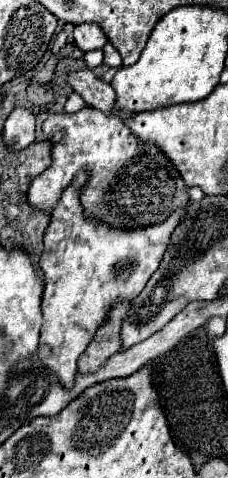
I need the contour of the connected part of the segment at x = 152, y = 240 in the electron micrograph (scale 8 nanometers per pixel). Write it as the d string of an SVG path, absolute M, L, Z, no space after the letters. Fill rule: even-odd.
M82 169L72 183L62 191L60 201L52 209L52 219L46 227L44 233L44 251L40 257L40 267L46 275L46 291L42 299L42 343L50 349L50 357L46 359L48 367L58 373L62 385L66 389L72 389L74 385L74 375L76 375L76 361L80 353L90 345L94 333L98 331L100 325L108 319L108 313L114 303L118 301L132 301L148 283L148 279L154 275L158 269L174 229L180 225L184 219L190 203L184 203L180 209L176 209L168 219L162 223L154 223L142 229L120 229L120 227L110 227L106 223L94 221L84 215L82 203L80 203L80 189L88 183L88 169Z

